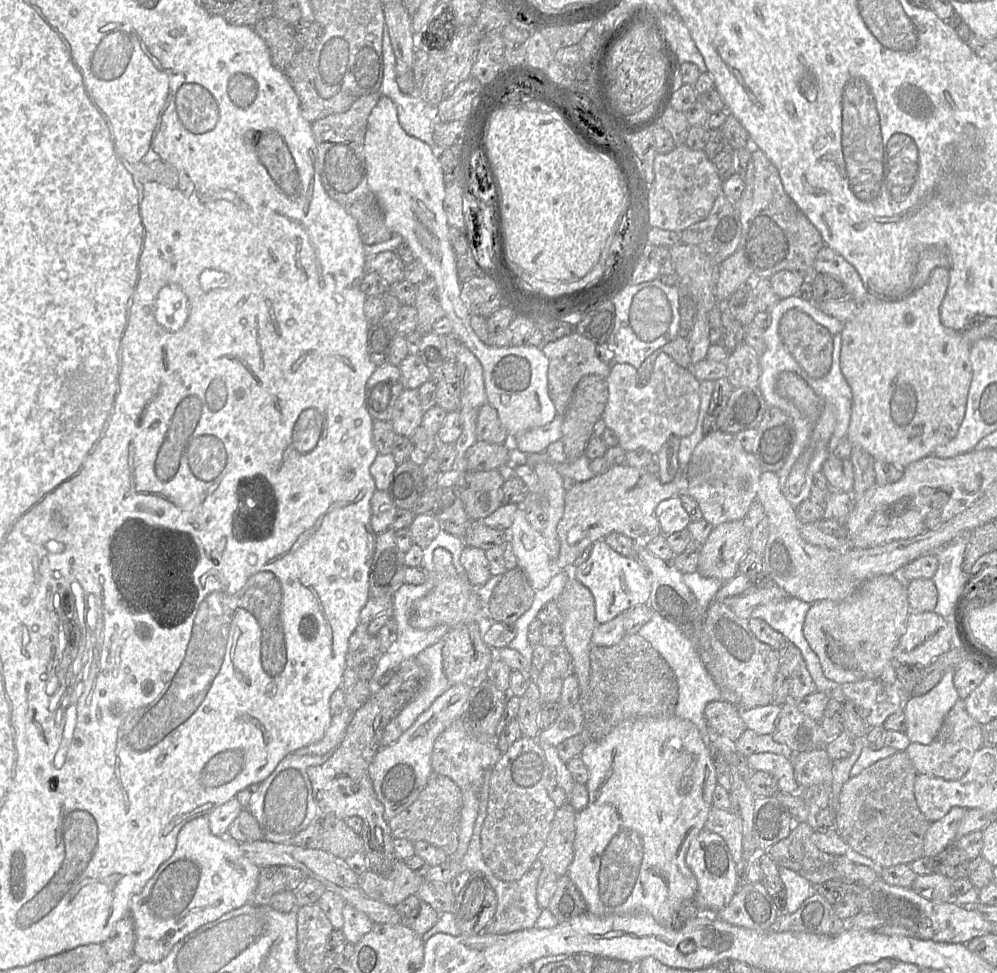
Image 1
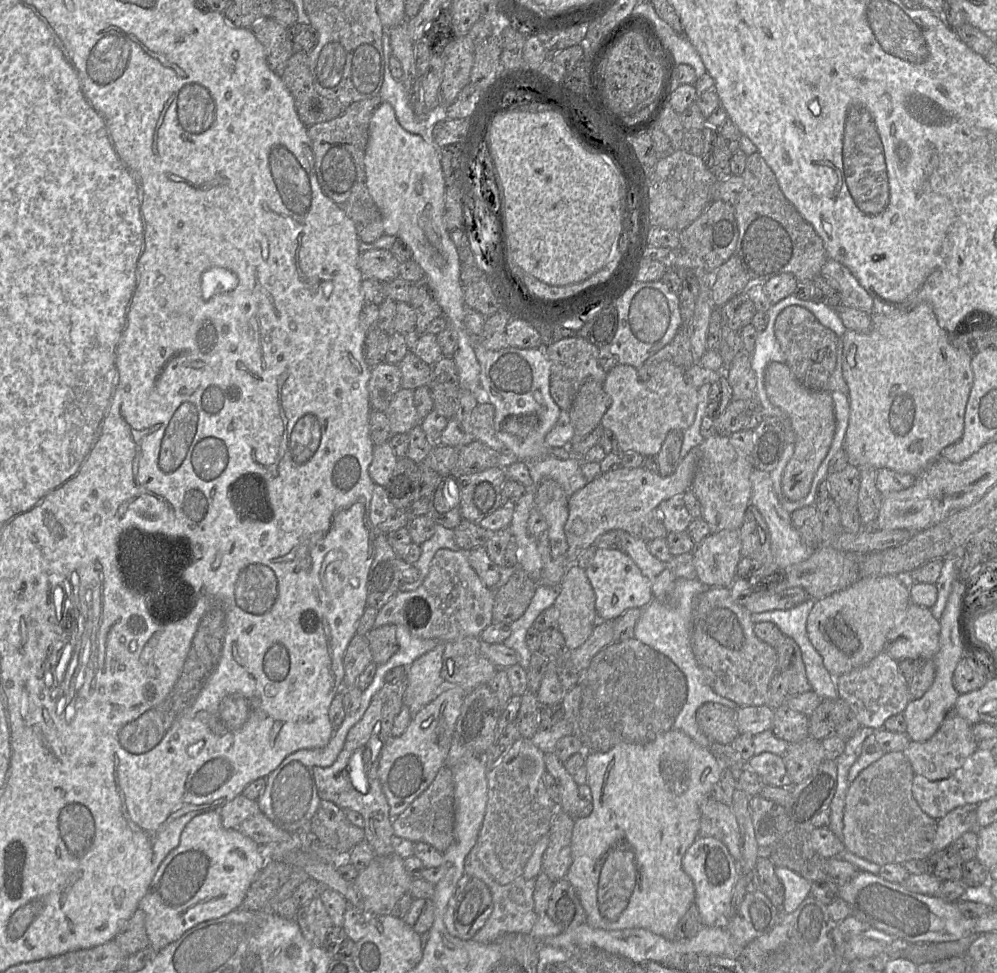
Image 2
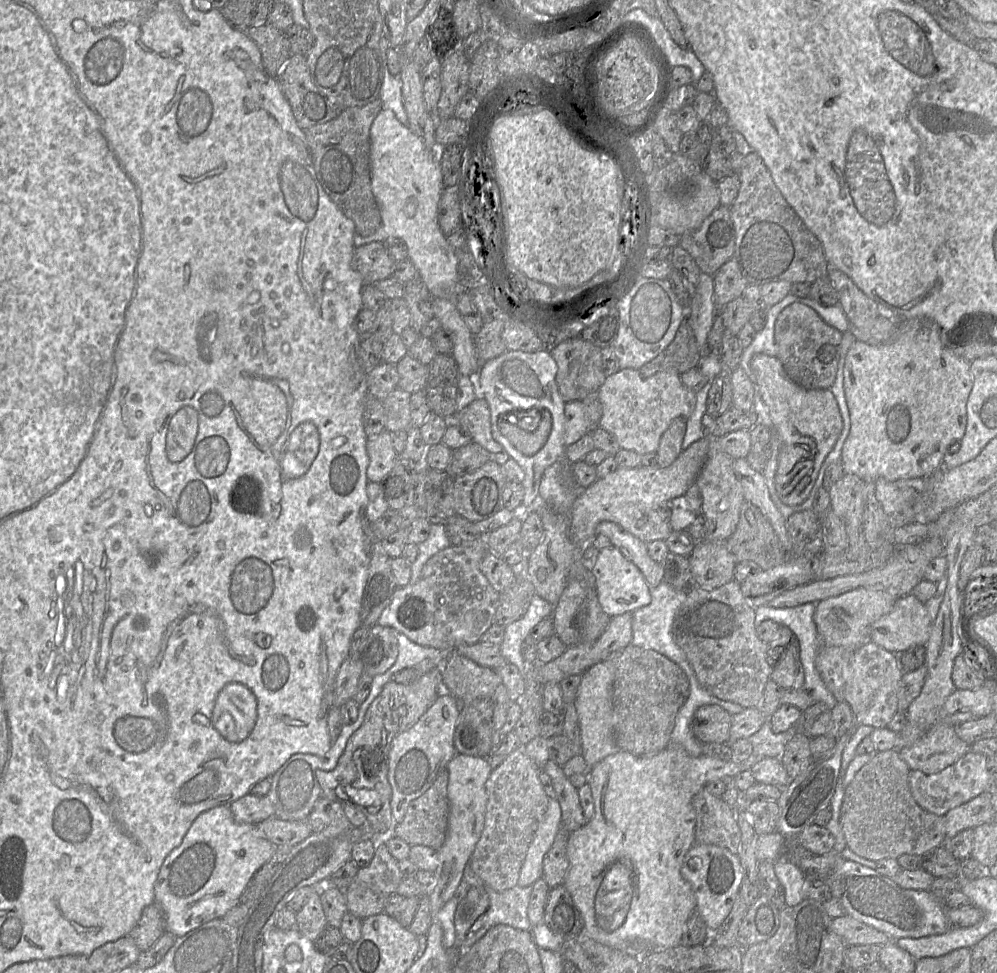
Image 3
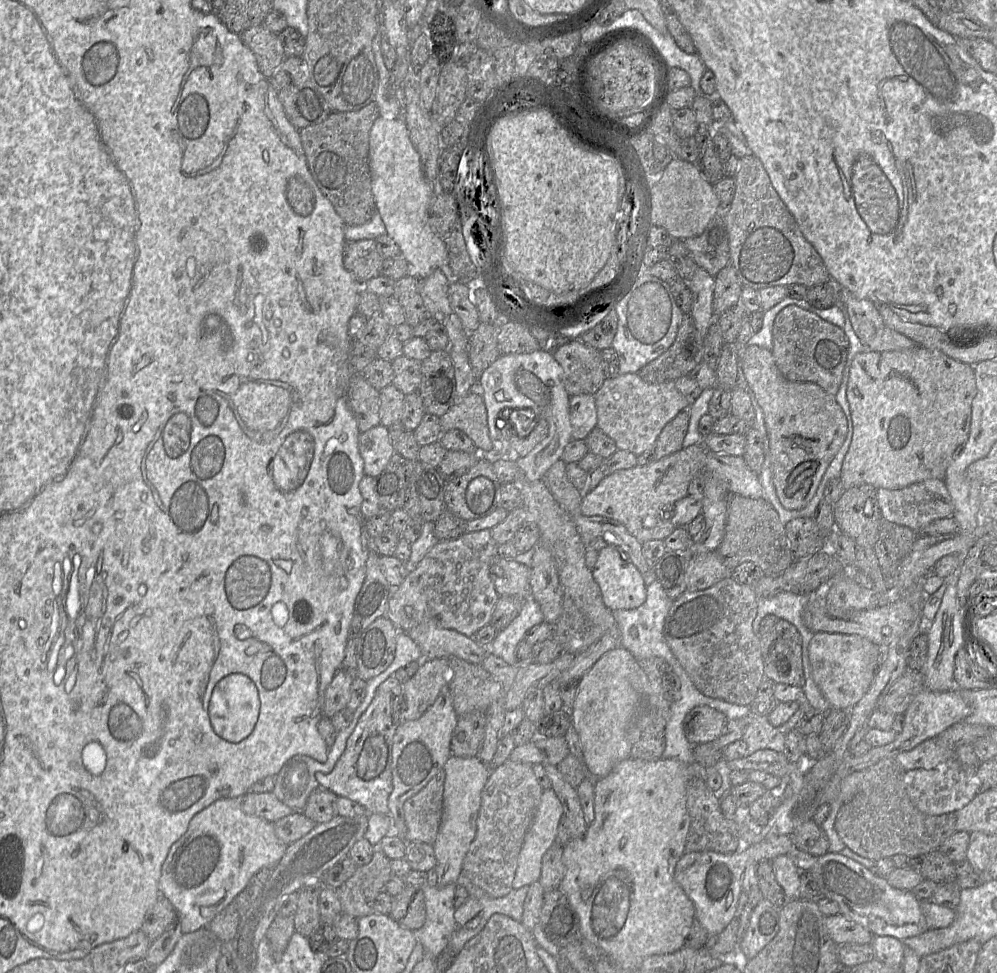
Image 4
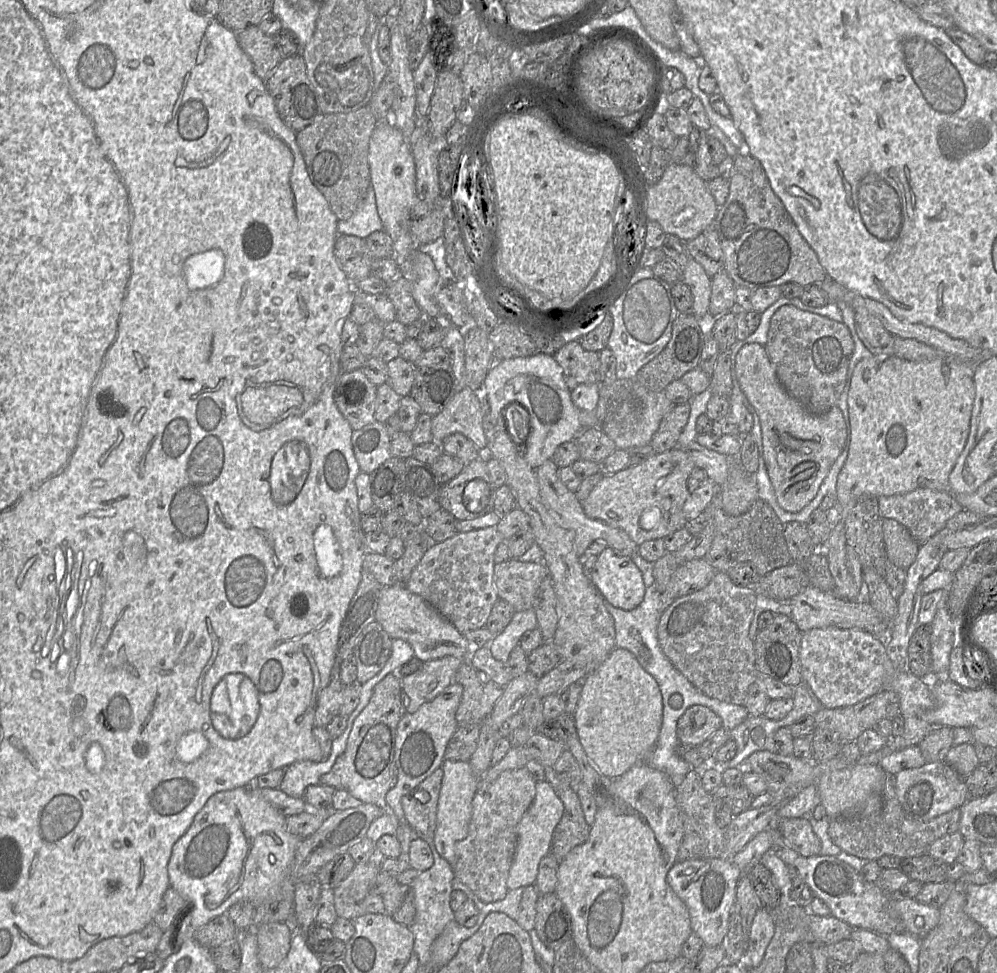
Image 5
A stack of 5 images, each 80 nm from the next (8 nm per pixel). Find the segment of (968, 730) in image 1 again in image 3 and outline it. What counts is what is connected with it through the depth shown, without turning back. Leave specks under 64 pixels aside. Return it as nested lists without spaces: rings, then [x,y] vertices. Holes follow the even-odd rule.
[[[937,724],[899,754],[910,770],[931,775],[953,765],[969,751],[970,745],[957,736],[955,726]]]

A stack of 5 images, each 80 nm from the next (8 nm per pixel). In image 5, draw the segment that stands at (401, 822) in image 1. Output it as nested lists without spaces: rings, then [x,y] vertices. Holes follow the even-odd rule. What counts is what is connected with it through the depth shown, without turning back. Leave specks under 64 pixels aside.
[[[439,767],[401,800],[407,822],[422,839],[434,839],[443,775]]]

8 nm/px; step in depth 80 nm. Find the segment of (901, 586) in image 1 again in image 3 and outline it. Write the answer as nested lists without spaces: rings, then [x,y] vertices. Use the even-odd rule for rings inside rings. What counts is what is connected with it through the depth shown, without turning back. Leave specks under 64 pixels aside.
[[[856,588],[816,603],[814,622],[821,645],[842,646],[857,650],[870,642],[870,627],[890,612],[897,598],[886,591]]]

